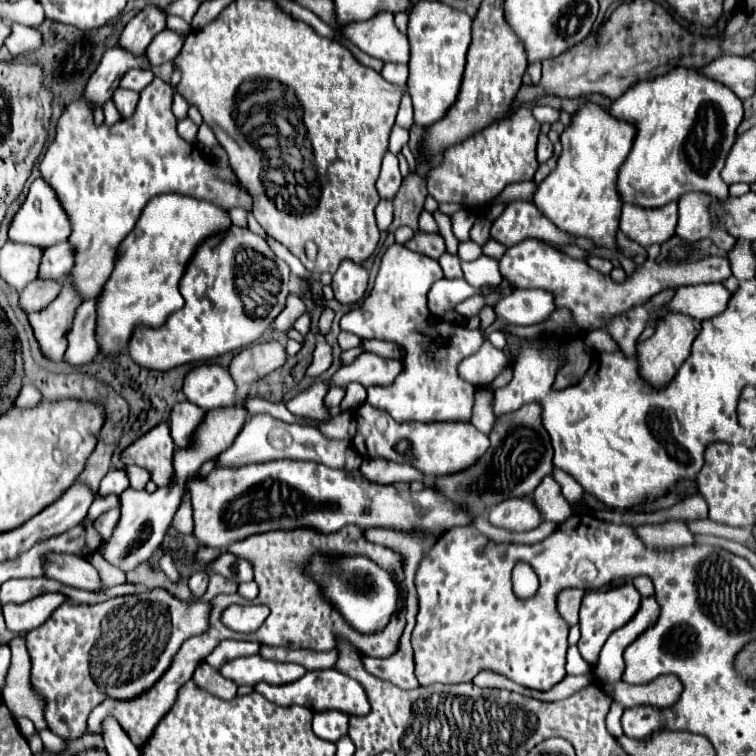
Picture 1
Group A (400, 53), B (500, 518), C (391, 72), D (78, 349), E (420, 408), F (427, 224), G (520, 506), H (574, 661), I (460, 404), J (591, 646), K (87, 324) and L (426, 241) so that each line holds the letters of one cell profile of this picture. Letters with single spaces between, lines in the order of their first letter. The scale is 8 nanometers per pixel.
A
B G
C
D K
E I
F
H
J
L

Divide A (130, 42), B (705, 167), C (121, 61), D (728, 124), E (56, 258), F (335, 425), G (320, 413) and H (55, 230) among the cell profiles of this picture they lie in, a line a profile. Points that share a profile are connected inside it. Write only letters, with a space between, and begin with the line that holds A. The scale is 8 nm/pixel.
A
B D
C
E
F
G
H

